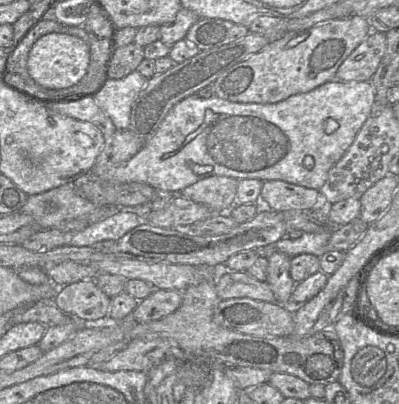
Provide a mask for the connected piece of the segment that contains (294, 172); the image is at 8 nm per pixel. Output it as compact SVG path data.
M336 79L307 93L270 104L236 103L214 95L208 99L192 95L168 112L155 134L136 155L98 177L107 181L145 183L173 194L179 194L184 188L214 175L262 182L281 180L319 191L329 170L342 158L369 117L374 101L375 89L371 82Z

